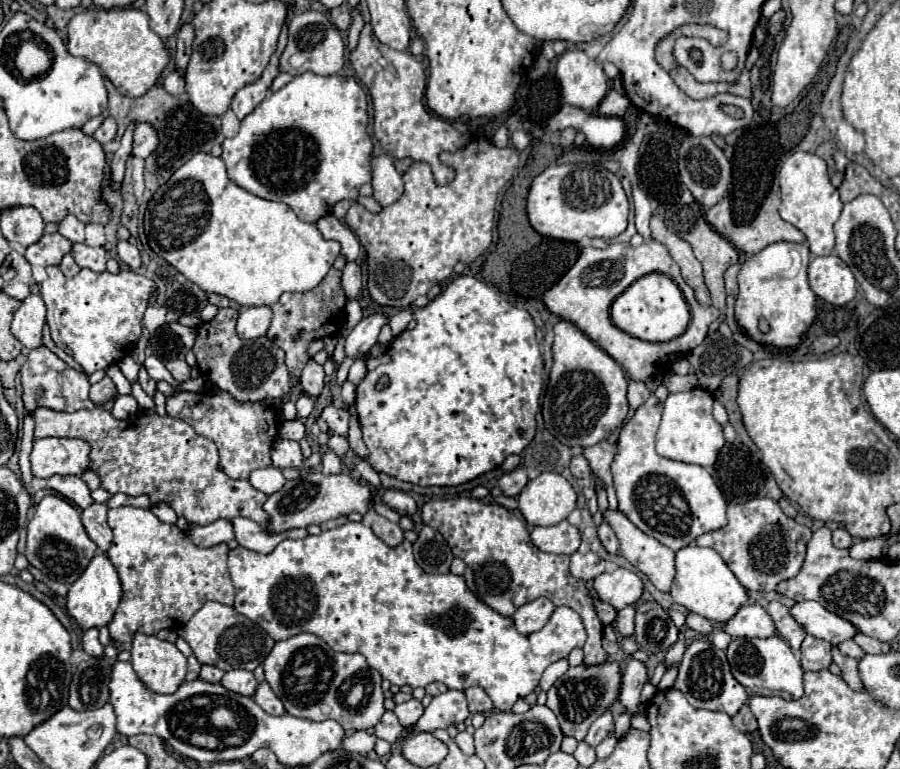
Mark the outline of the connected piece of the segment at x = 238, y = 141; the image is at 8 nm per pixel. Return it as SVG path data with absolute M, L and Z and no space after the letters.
M312 71L300 73L286 87L270 93L252 113L248 113L240 123L238 135L226 139L222 149L228 177L238 187L264 199L288 203L302 221L316 223L320 217L332 213L332 207L338 201L356 201L358 189L372 179L372 139L368 135L366 93L352 77L322 77Z

